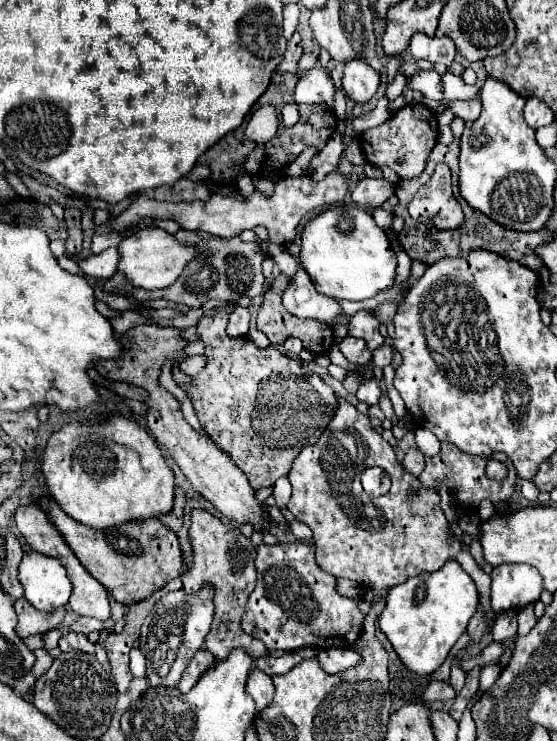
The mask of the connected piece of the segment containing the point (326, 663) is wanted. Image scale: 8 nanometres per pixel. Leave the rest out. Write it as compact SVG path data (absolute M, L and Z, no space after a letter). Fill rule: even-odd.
M327 647L327 649L319 651L317 661L323 667L323 671L339 673L351 665L357 665L361 661L361 657L349 647L343 647L343 649L341 647Z

